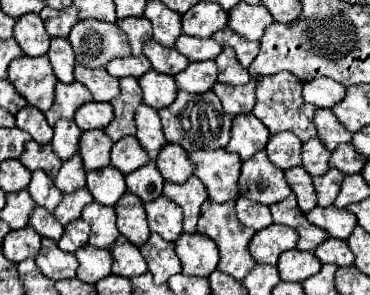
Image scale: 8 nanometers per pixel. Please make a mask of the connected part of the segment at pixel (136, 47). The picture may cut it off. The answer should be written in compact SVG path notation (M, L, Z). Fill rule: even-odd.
M123 18L117 20L117 24L127 34L133 56L139 56L143 44L151 40L151 22L147 22L147 18Z

